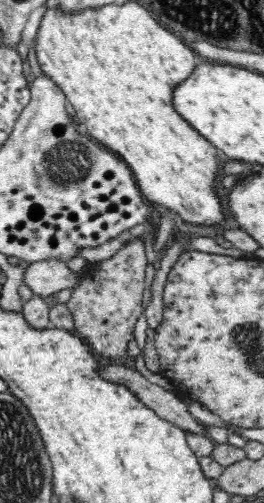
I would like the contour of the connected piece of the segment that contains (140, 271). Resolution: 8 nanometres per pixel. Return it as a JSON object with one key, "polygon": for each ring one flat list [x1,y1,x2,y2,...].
{"polygon":[[133,237,132,241,122,246,109,258,96,262,87,262,78,273,78,284,71,289,71,296,66,302,74,319,73,333,80,337,89,350,100,358,120,360,128,349,130,341,134,340,135,325,143,314,142,292,144,292,144,270,148,264,143,237]]}

